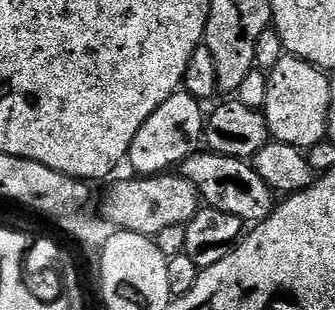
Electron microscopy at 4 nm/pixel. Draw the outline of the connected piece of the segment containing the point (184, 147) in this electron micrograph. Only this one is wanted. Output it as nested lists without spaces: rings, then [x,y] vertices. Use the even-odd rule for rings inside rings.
[[[177,92],[170,95],[138,128],[138,136],[134,136],[134,144],[130,144],[127,165],[132,165],[137,175],[162,174],[179,167],[191,154],[201,149],[204,137],[206,110],[197,98],[187,92]]]

